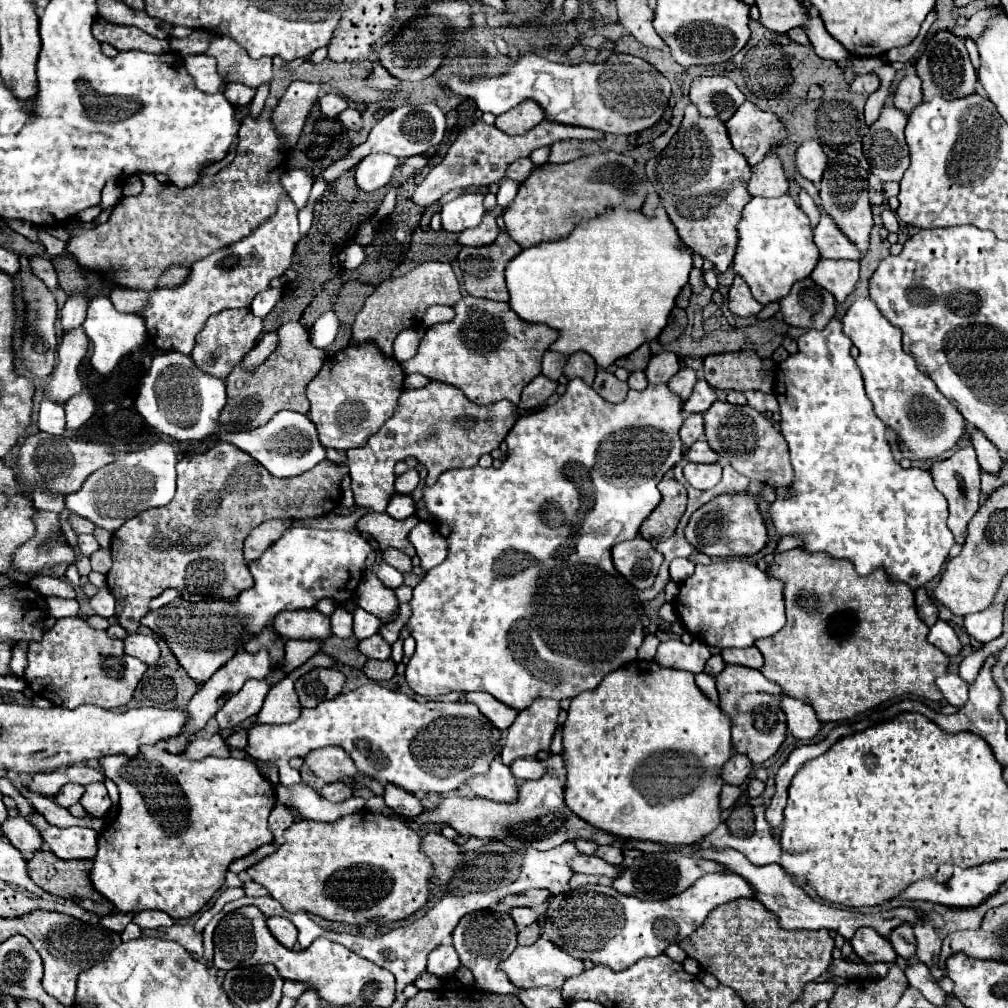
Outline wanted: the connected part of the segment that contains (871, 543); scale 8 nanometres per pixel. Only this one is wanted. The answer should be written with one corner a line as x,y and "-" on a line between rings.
831,320
827,324
825,330
807,330
803,336
799,336
797,340
799,344
799,352
789,356
783,364
779,364
779,370
777,370
777,378
775,378
775,388
773,388
773,394
777,396
777,402
779,402
779,408
781,408
781,434
785,436
787,444
789,444
789,452
791,452
791,464
793,464
793,470
795,470
795,482
791,484
793,486
793,494
785,500
775,500
769,508
769,514
771,514
771,520
779,532
779,536
787,536
787,534
799,534
803,538
803,548
809,550
809,552
827,552
829,556
833,558
845,558
845,560
851,560
857,574
861,576
867,576
871,572
875,572
877,568
885,568
887,574
897,580
897,582
905,582
909,584
913,590
927,584
929,580
933,580
939,572
941,572
941,566
943,562
947,560
947,554
951,550
951,546
955,544
953,542
953,534
951,530
947,528
947,500
945,496
935,488
933,484
933,478
929,472
925,470
919,470
919,468
901,468
895,460
893,460
893,454
891,454
891,448
885,440
885,424
875,416
873,412
873,404
871,400
867,398
865,394
865,388
863,388
863,378
861,378
861,372
855,364
855,360
851,358
849,350
851,350
851,340
849,336
843,332
843,324
839,320

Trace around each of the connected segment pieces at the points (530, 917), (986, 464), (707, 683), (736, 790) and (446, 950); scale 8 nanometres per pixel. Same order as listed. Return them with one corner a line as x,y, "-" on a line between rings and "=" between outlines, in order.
513,908
509,914
513,916
519,930
523,930
525,926
529,926
529,924
533,924
533,922
537,922
541,918
541,914
535,912
533,908
=
973,430
971,432
971,442
973,442
973,448
977,450
977,458
979,458
979,464
985,472
999,472
999,468
1003,468
1003,458
999,454
999,450
985,438
983,432
979,430
=
701,672
701,674
695,676
695,680
697,680
697,686
701,688
701,692
703,692
707,698
711,698
713,702
719,702
717,690
715,690
715,678
711,678
711,674
=
725,784
723,790
721,790
721,808
727,810
731,806
735,806
735,802
739,800
739,796
743,794
743,790
739,786
731,786
731,784
=
443,944
429,954
427,972
441,976
441,978
451,978
459,966
461,966
461,962
459,962
455,948
451,944

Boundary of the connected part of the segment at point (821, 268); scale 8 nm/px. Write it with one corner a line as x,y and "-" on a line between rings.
821,258
815,266
811,280
831,292
837,304
843,304
849,294
855,292
859,282
859,262
857,260
825,260

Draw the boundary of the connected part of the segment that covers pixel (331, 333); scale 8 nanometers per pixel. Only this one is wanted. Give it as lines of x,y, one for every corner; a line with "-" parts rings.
325,312
321,318
317,318
317,322
311,328
311,342
315,344
315,348
331,346
337,336
337,328
339,328
339,322
335,312

